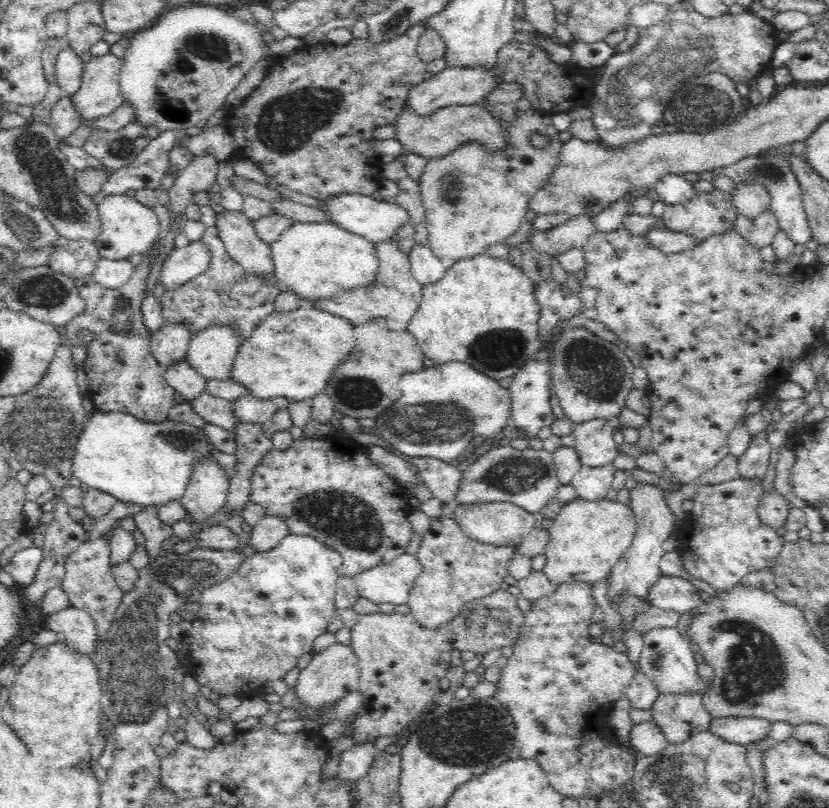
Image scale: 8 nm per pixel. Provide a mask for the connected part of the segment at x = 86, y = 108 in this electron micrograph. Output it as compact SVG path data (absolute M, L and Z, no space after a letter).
M111 53L102 57L93 56L89 62L84 64L82 84L70 96L82 119L92 121L112 114L114 110L125 103L125 98L121 93L121 77L118 75L122 68L123 60L118 59Z

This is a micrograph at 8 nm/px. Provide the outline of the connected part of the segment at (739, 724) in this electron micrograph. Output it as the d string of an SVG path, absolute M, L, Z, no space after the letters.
M713 717L709 726L709 731L722 737L722 740L742 745L767 737L770 729L770 720L752 717Z

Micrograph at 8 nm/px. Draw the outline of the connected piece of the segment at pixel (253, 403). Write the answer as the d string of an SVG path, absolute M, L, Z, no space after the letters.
M252 393L233 402L234 415L238 418L239 424L252 422L253 424L264 424L273 418L275 412L288 409L294 400L288 400L282 396L270 398L270 400L261 400Z

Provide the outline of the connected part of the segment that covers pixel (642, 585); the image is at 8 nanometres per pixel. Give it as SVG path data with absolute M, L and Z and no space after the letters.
M638 482L630 491L631 502L629 507L635 514L638 530L634 536L632 544L622 554L618 562L611 568L607 578L607 593L610 602L616 600L620 594L631 594L637 596L640 600L648 601L648 592L650 588L658 582L662 572L658 564L664 556L665 551L662 545L666 542L675 528L674 515L670 507L663 499L663 491L658 486L648 483Z

